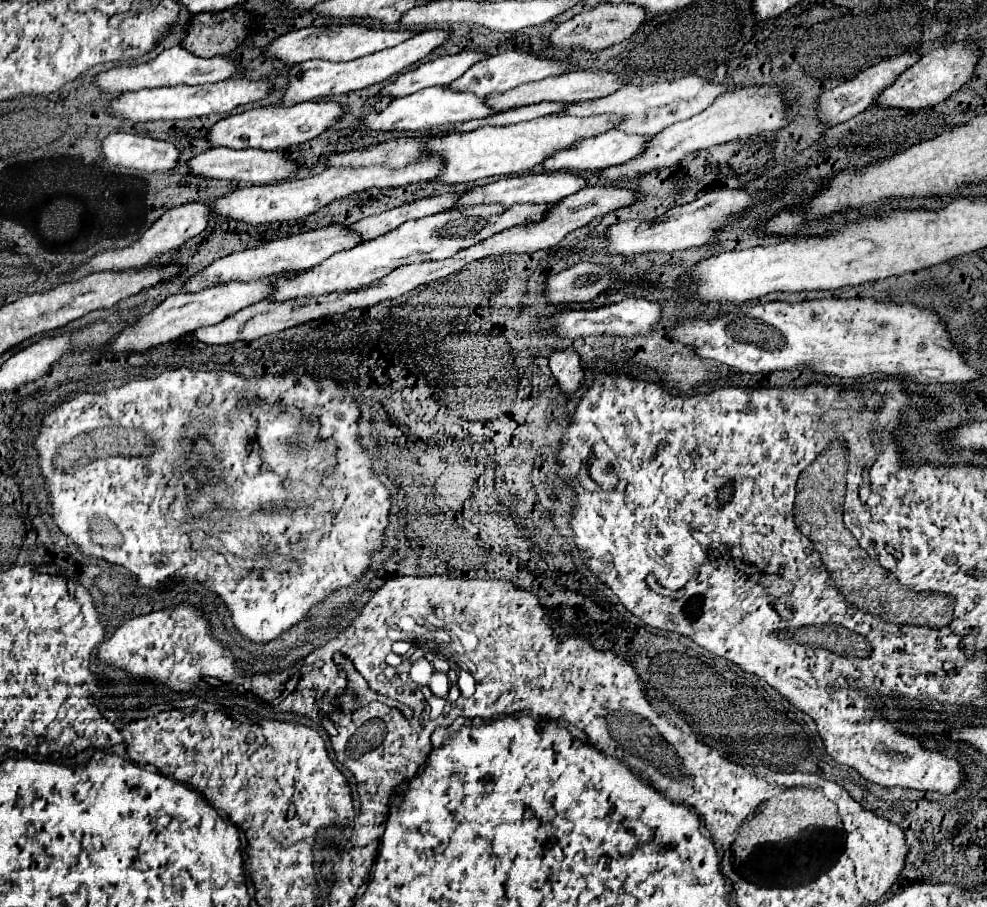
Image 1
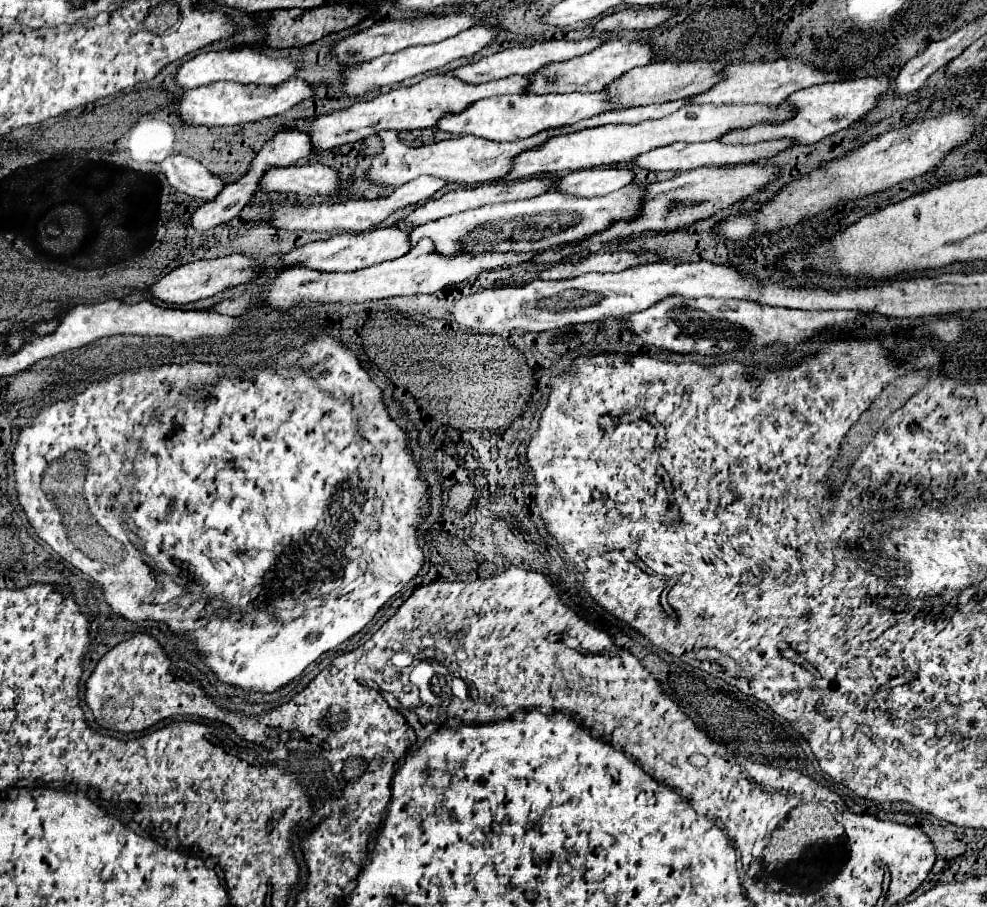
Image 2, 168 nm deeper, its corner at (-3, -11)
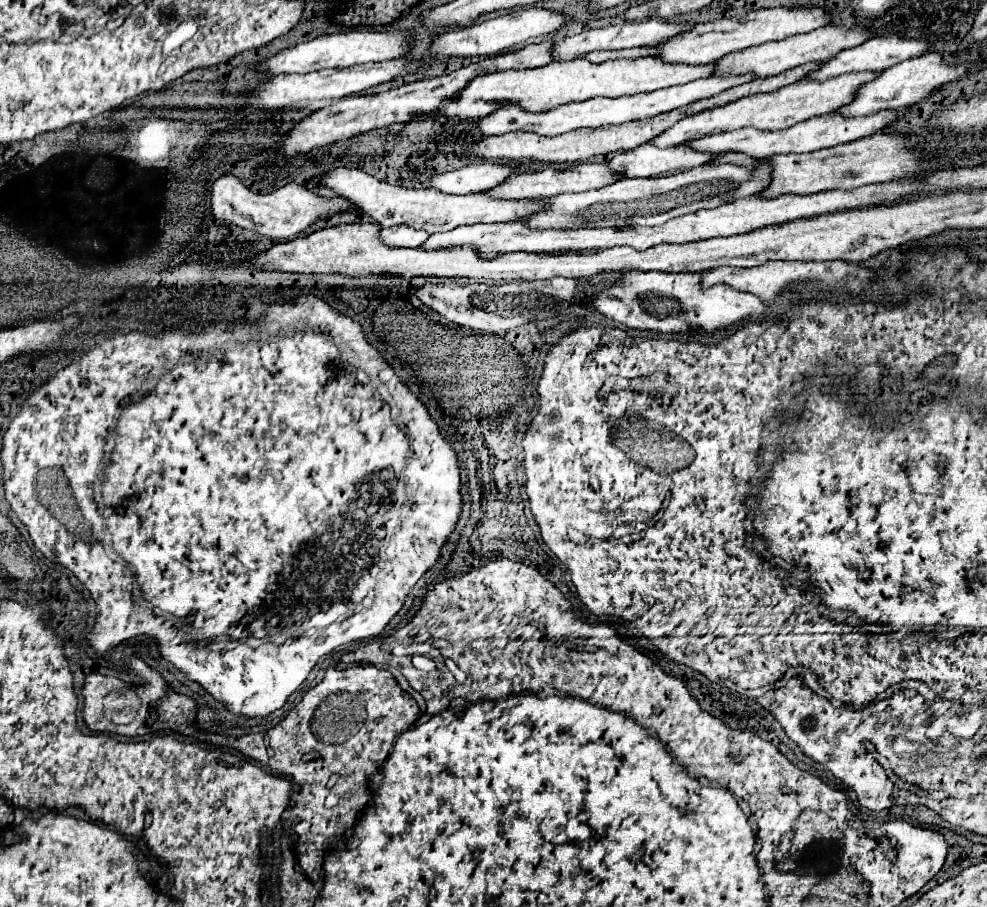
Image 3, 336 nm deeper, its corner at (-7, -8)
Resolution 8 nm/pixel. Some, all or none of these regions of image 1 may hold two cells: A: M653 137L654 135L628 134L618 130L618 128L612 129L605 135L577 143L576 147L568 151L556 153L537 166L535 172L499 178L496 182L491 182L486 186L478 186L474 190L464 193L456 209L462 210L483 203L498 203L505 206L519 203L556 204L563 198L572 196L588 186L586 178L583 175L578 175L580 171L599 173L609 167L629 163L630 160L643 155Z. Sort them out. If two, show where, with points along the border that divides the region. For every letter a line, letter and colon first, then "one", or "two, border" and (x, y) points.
A: two, border (535, 171), (569, 170), (577, 173)

